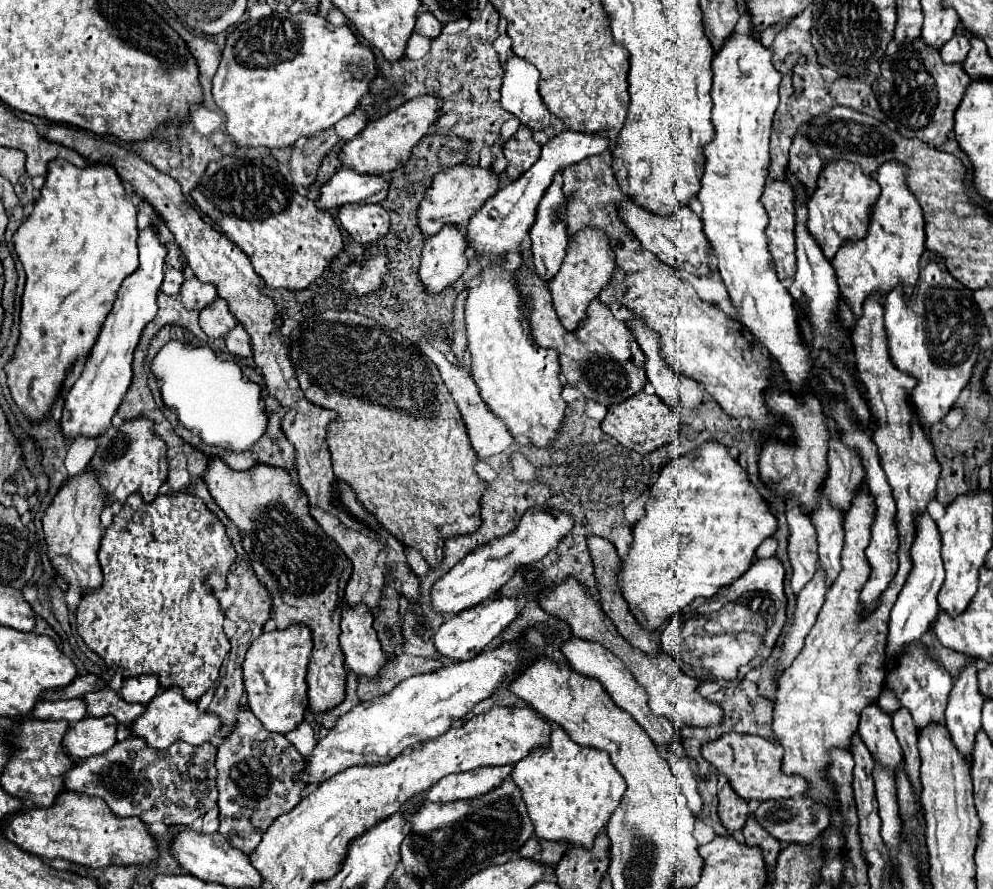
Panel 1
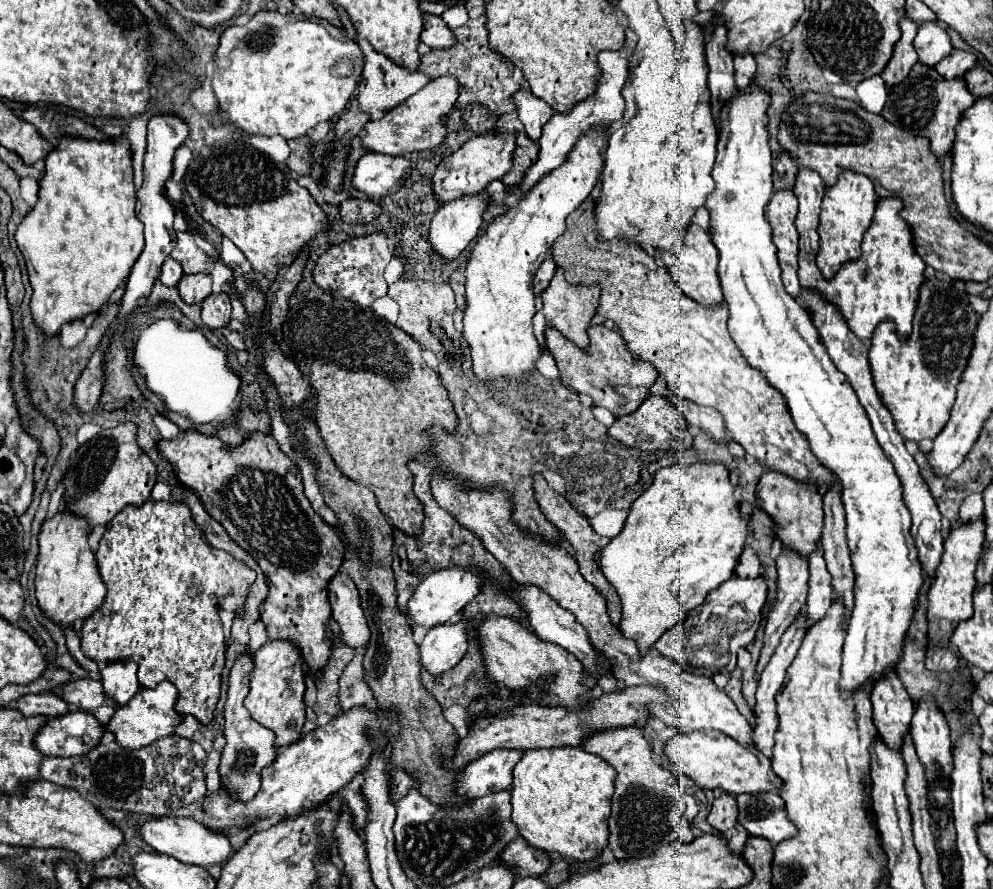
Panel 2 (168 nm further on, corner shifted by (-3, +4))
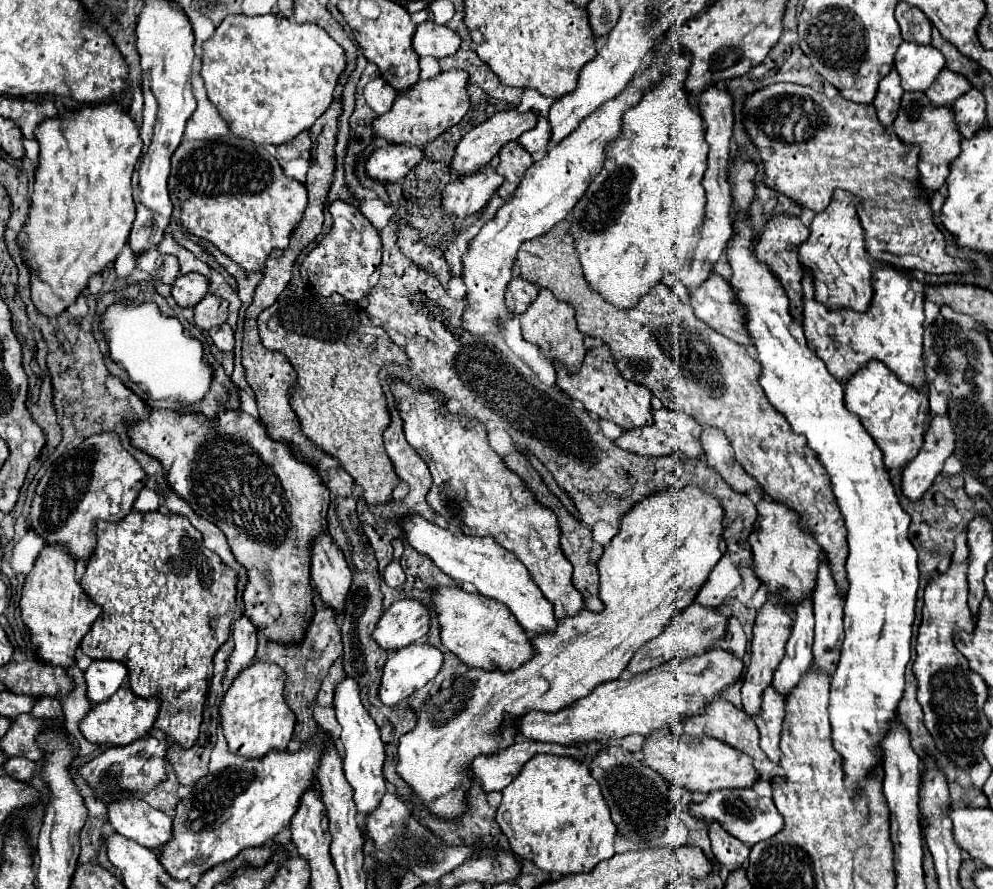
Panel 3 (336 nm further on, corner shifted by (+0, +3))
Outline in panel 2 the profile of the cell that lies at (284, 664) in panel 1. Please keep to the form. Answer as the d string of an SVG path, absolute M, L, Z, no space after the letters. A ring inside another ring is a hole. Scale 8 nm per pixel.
M274 639L262 645L254 653L254 669L250 677L250 693L246 697L246 709L260 725L276 733L276 745L288 745L302 737L302 725L306 721L304 705L304 661L300 649L292 641Z

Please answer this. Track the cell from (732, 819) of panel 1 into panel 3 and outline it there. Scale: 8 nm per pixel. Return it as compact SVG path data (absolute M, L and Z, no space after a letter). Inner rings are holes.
M717 824L709 828L709 838L711 838L711 850L715 854L715 860L721 868L727 872L733 872L745 864L749 858L749 846L739 842L737 838L725 834L725 830Z

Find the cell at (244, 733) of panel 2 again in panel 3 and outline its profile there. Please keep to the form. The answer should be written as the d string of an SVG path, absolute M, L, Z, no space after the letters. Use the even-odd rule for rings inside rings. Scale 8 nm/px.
M245 614L241 618L233 620L231 636L233 636L233 642L235 642L235 650L229 656L229 668L225 672L225 684L223 684L225 690L233 682L237 672L251 664L251 660L253 660L253 656L257 652L257 630L255 630L255 626L249 622L249 618Z

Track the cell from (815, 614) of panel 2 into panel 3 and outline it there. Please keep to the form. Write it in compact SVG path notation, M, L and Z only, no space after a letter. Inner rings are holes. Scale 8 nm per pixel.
M803 600L795 608L797 616L793 622L791 638L785 646L785 658L781 660L775 676L773 676L773 688L787 698L791 690L799 684L801 676L807 674L811 666L811 644L813 644L813 602Z

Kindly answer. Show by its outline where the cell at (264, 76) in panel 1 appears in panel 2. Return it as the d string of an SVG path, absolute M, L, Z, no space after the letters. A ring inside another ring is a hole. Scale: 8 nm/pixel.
M260 11L246 25L232 25L222 33L214 55L214 67L212 89L220 109L228 113L238 129L248 135L282 135L284 139L296 139L312 131L318 123L330 121L344 111L362 75L364 55L356 41L322 19L314 21L306 15Z

